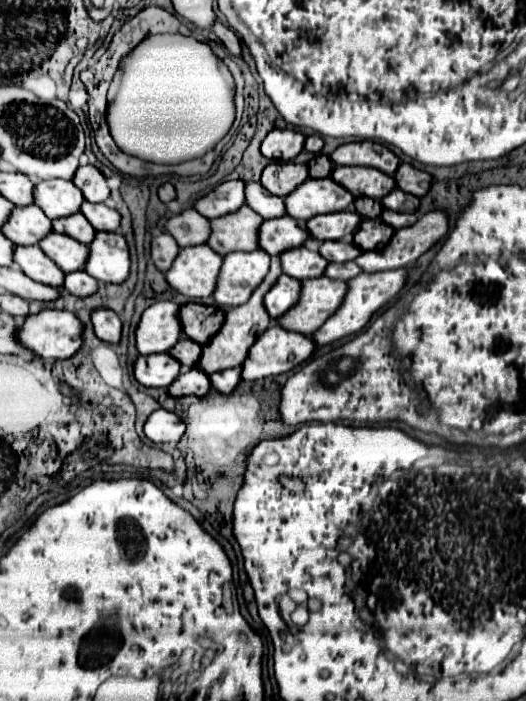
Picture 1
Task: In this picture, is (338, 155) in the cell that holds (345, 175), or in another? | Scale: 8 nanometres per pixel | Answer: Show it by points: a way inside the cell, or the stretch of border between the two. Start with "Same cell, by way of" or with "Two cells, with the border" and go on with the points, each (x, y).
Two cells, with the border (334, 165), (368, 166), (371, 168), (377, 168), (377, 170), (381, 170), (381, 172), (385, 172), (385, 174), (390, 174), (391, 176), (394, 176)

